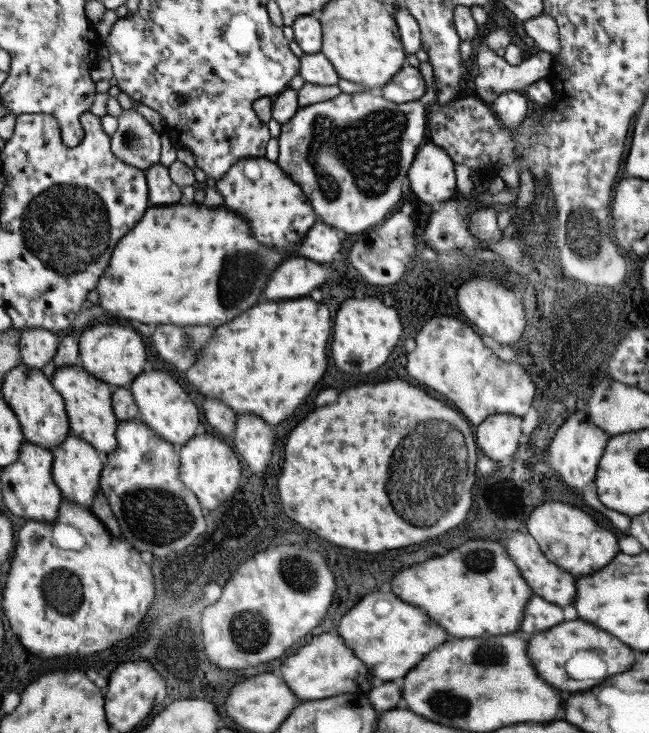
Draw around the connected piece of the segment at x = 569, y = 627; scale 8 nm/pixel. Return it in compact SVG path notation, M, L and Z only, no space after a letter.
M581 620L561 622L561 624L553 626L553 628L545 630L545 632L533 634L527 640L527 656L531 660L531 666L537 670L541 680L545 680L549 686L553 686L557 690L587 690L589 688L587 684L579 684L579 680L567 678L567 674L563 670L563 664L569 660L569 656L575 650L595 650L599 654L599 658L607 664L607 676L617 674L617 672L625 672L633 664L633 652L625 644L621 644L619 640L611 638L607 632L595 628L595 626L587 624L587 622L581 622Z

